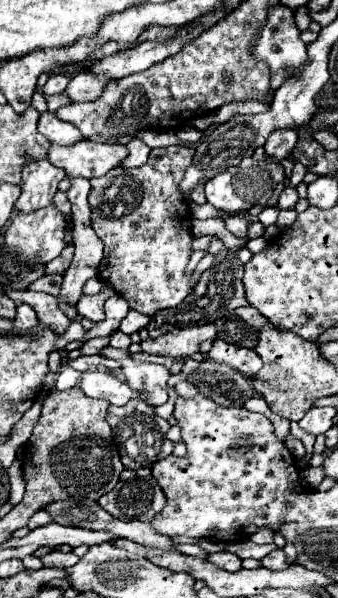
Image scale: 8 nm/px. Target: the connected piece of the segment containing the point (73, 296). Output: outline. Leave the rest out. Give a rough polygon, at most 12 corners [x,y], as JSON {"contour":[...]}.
{"contour":[[72,178],[74,260],[60,288],[72,304],[96,276],[104,244],[92,232],[84,178]]}

